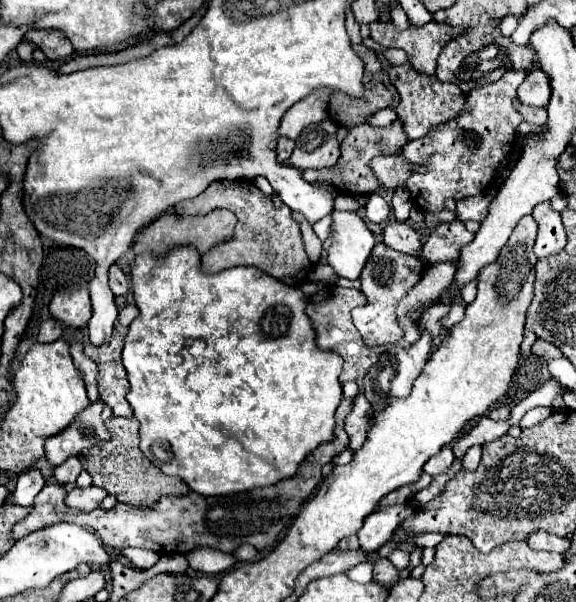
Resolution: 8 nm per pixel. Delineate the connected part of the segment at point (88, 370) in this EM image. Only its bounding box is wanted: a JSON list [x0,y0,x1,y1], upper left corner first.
[70,343,100,401]

